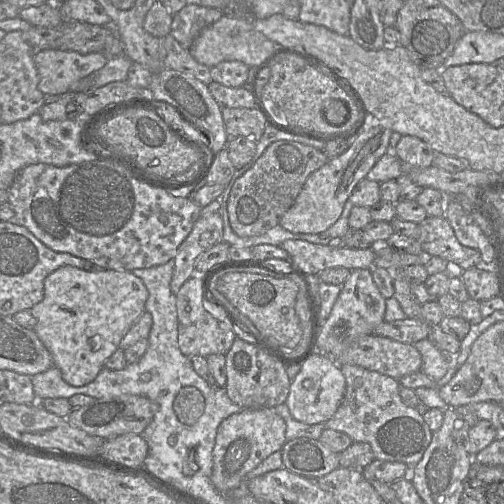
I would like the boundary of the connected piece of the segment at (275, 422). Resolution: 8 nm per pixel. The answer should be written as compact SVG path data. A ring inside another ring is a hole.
M247 408L223 420L218 427L216 443L213 450L211 481L216 490L221 494L230 494L238 488L249 472L255 469L268 456L282 449L286 443L285 434L286 423L284 419L275 412L275 408Z

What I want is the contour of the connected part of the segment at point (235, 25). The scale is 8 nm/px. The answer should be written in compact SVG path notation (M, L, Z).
M223 15L218 21L203 28L192 42L189 52L200 64L213 67L222 61L240 61L250 68L260 66L280 48L263 33L254 29L252 19Z

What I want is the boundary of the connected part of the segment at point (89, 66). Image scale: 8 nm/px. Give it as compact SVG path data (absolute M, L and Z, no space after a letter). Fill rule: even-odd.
M56 48L35 50L39 90L46 97L64 94L78 81L104 67L107 61L108 57L100 52L81 54Z

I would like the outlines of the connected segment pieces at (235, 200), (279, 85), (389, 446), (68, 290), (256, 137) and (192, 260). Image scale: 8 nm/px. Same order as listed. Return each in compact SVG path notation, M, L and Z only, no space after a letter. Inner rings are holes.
M296 141L271 143L254 165L239 177L228 199L228 216L232 230L239 237L260 236L279 224L281 217L294 204L308 177L328 161L323 151Z
M280 54L269 68L270 76L260 98L275 122L325 136L349 133L361 122L362 110L348 86L320 72L301 57Z
M340 365L346 380L346 392L336 413L325 423L326 429L347 434L354 442L370 444L375 459L390 462L403 462L414 467L422 459L425 450L432 440L433 432L423 419L423 414L416 408L407 406L399 395L399 381L366 368L352 365Z
M70 265L50 273L44 279L43 289L43 300L29 310L36 318L35 332L68 384L76 387L89 384L104 367L105 361L119 348L129 329L146 311L148 290L142 280L131 271L100 268L86 270Z
M222 107L222 117L229 137L242 136L258 142L269 125L258 108Z
M220 213L201 215L192 231L179 247L174 258L174 272L170 283L174 295L195 275L197 259L208 249L223 242L223 220Z

